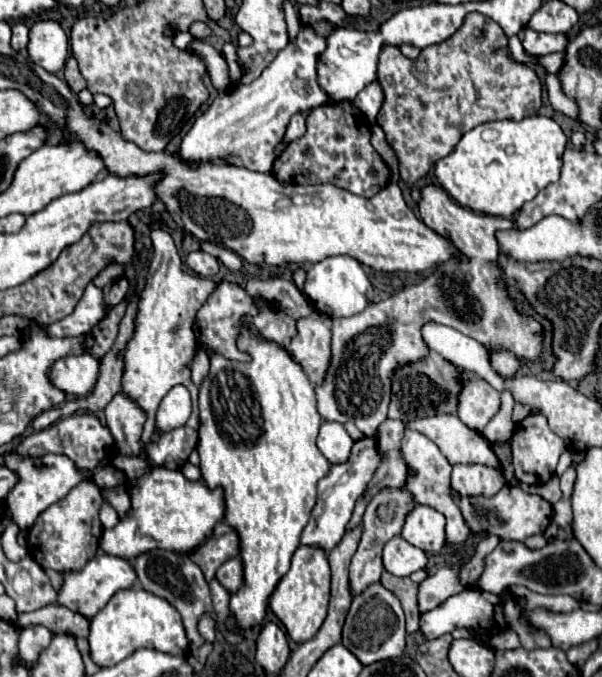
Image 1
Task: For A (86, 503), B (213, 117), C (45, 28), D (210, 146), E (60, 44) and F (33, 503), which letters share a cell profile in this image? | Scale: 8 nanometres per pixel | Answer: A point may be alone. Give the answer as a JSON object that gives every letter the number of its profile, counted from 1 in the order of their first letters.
{"A":1,"B":2,"C":3,"D":2,"E":3,"F":4}

